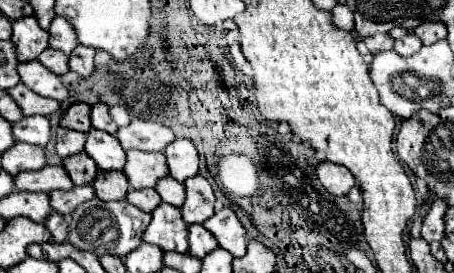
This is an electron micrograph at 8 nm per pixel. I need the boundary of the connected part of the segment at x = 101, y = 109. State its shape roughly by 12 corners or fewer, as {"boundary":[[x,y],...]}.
{"boundary":[[104,102],[92,106],[92,126],[116,134]]}

